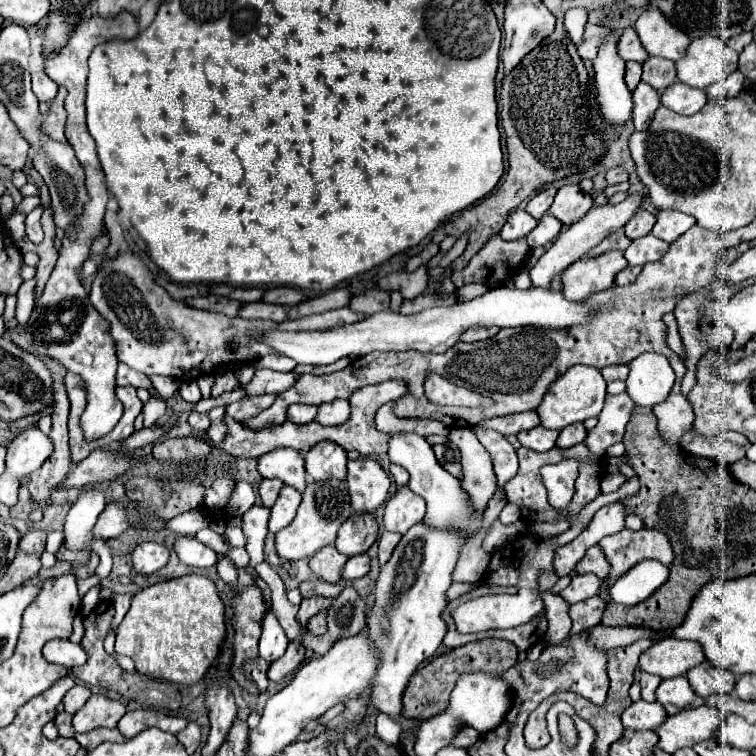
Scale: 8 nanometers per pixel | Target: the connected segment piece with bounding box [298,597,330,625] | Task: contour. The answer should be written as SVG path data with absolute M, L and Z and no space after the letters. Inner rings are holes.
M308 597L308 599L302 599L300 609L298 609L298 621L302 625L306 625L312 615L316 615L320 609L328 609L328 605L330 605L330 599L326 599L326 597Z

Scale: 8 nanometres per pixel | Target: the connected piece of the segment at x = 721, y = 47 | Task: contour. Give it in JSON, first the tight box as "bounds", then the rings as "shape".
{"bounds":[676,37,738,89],"shape":[[[698,37],[690,43],[686,55],[676,61],[676,69],[678,81],[706,89],[738,69],[738,53],[718,37]]]}

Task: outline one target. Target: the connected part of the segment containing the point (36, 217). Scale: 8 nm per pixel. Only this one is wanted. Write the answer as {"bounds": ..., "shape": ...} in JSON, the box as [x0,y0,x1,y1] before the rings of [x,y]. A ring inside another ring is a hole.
{"bounds":[26,207,44,243],"shape":[[[36,207],[32,213],[26,215],[26,235],[32,243],[40,243],[44,237],[40,227],[40,215],[42,215],[42,207]]]}

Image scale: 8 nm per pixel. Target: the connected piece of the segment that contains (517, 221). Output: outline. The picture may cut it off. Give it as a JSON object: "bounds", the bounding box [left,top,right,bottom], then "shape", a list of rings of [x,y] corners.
{"bounds":[500,209,536,241],"shape":[[[516,209],[510,213],[506,225],[502,227],[500,235],[506,239],[506,241],[512,241],[512,239],[520,239],[520,237],[526,237],[532,229],[536,227],[536,219],[526,213],[524,209]]]}

